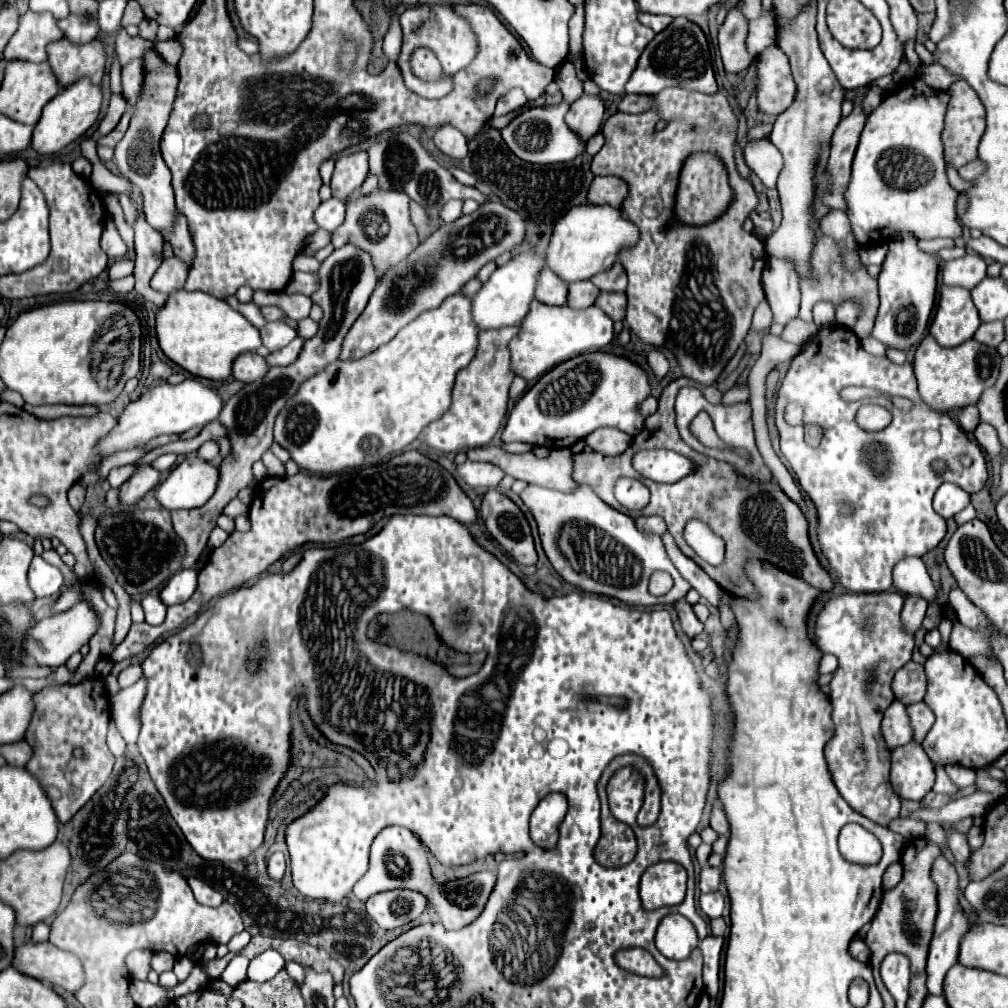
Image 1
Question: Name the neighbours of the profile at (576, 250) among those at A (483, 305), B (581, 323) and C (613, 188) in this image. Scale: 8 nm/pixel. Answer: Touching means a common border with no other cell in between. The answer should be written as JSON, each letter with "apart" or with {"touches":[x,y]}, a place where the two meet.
{"A":{"touches":[544,259]},"B":"apart","C":{"touches":[604,205]}}

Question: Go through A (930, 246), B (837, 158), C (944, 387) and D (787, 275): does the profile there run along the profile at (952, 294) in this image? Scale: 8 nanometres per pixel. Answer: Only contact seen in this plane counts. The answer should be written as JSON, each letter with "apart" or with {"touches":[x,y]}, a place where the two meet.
{"A":"apart","B":"apart","C":{"touches":[945,346]},"D":"apart"}

